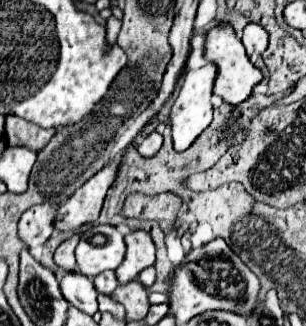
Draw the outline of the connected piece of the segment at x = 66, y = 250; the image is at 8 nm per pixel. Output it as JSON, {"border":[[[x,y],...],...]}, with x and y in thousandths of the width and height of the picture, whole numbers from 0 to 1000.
{"border":[[[239,718],[232,730],[219,730],[219,736],[206,736],[193,755],[186,755],[186,767],[180,767],[180,810],[186,816],[199,816],[199,822],[212,822],[212,828],[252,828],[245,822],[245,755],[252,755],[252,742],[258,742],[258,718]]]}

